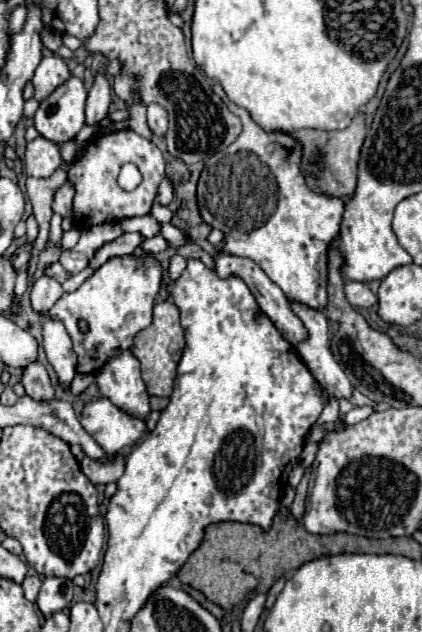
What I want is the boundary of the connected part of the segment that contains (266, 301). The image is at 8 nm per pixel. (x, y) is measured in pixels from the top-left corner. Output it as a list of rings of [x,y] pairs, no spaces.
[[[221,251],[221,253],[215,257],[215,273],[217,273],[217,277],[221,277],[221,279],[227,279],[227,277],[231,277],[231,275],[239,277],[239,279],[251,289],[251,293],[253,293],[253,297],[255,297],[259,309],[277,325],[277,329],[281,331],[281,335],[283,335],[291,345],[297,345],[297,343],[301,343],[301,341],[307,339],[307,329],[303,327],[301,319],[293,313],[293,309],[291,309],[291,305],[289,305],[285,293],[283,293],[277,285],[273,285],[273,281],[269,281],[269,277],[265,277],[265,273],[261,273],[261,267],[259,267],[255,261],[249,261],[249,259],[245,259],[245,257],[231,257],[231,255],[227,255],[227,253]]]

